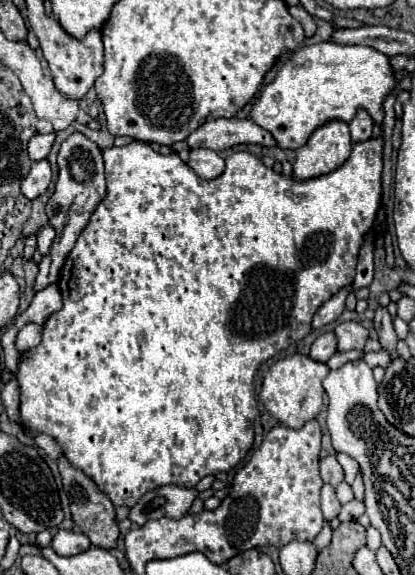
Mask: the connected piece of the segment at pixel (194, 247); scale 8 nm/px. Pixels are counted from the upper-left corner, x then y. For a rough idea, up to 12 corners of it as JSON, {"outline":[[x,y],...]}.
{"outline":[[383,138],[305,182],[143,142],[21,354],[29,436],[133,508],[253,446],[355,278]]}

